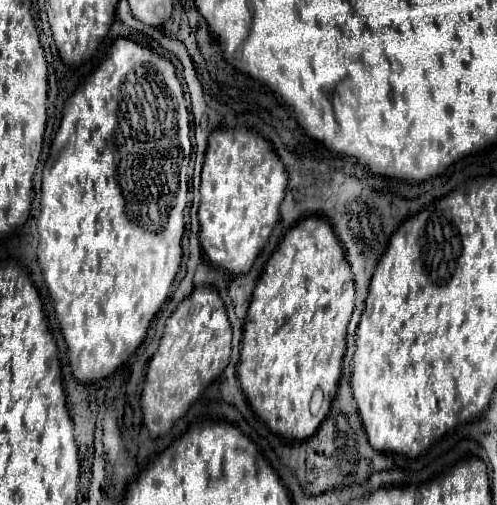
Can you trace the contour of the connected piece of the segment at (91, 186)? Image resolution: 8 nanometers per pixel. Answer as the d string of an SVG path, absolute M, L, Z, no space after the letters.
M118 38L110 50L110 56L98 66L98 70L84 82L68 100L62 116L62 124L56 132L50 158L42 172L42 212L38 218L38 264L42 268L44 284L54 300L56 318L64 340L68 344L68 360L72 374L78 382L90 384L112 376L144 342L148 326L164 300L168 298L174 276L182 260L182 234L184 234L184 208L188 202L188 164L190 164L190 122L182 84L176 78L172 62L160 58L152 50L134 44L132 40Z

